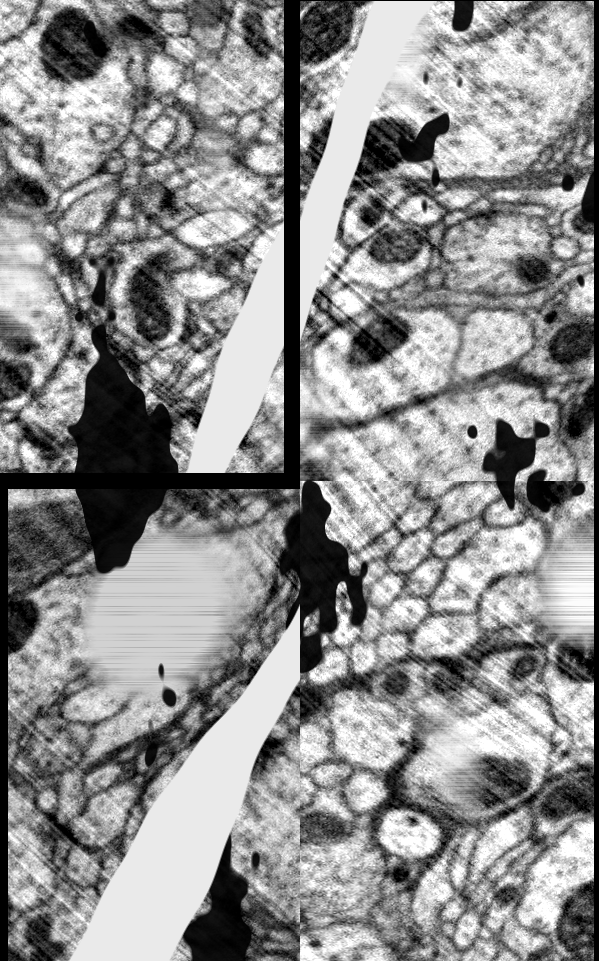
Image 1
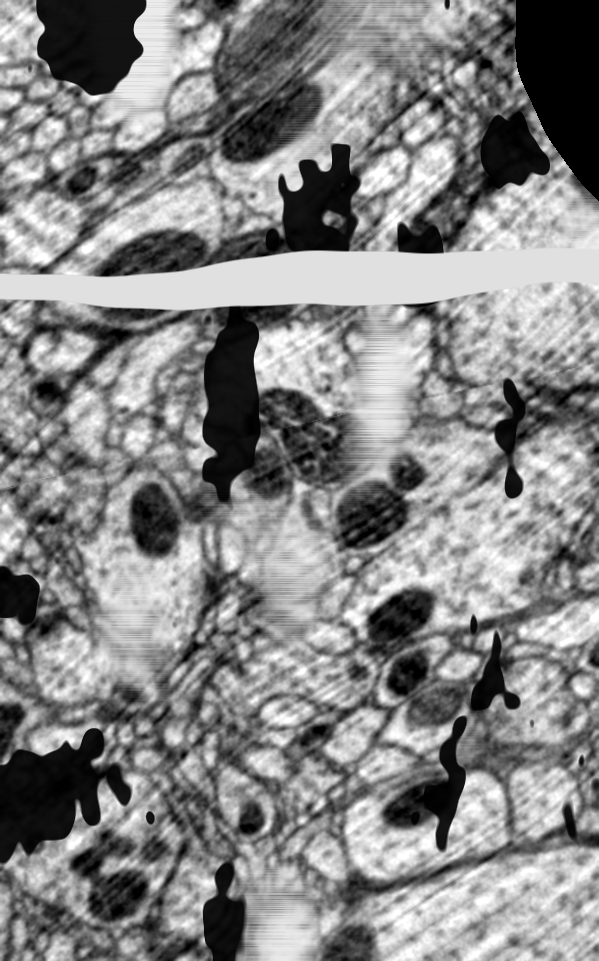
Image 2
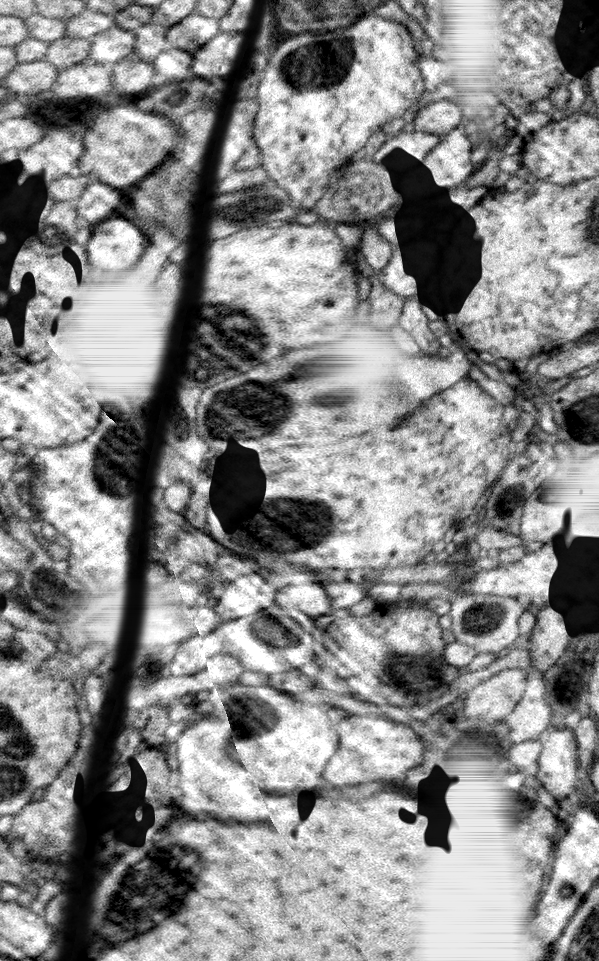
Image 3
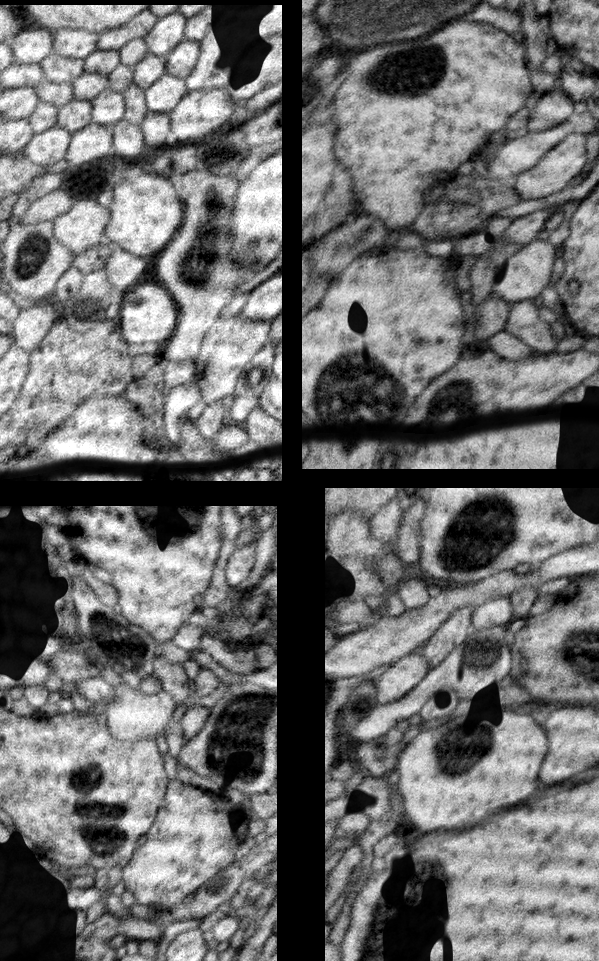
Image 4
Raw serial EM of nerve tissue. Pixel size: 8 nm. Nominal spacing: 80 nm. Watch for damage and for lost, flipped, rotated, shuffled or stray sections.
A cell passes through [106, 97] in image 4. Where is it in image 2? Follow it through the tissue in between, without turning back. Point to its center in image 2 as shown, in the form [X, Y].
[52, 131]

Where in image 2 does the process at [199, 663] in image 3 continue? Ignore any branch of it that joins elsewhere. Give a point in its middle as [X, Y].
[353, 736]

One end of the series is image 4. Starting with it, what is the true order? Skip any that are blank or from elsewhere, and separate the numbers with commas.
4, 3, 1, 2

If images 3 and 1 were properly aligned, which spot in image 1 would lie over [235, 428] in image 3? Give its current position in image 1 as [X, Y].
[325, 43]

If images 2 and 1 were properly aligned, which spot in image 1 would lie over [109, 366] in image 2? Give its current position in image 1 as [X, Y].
[455, 858]

